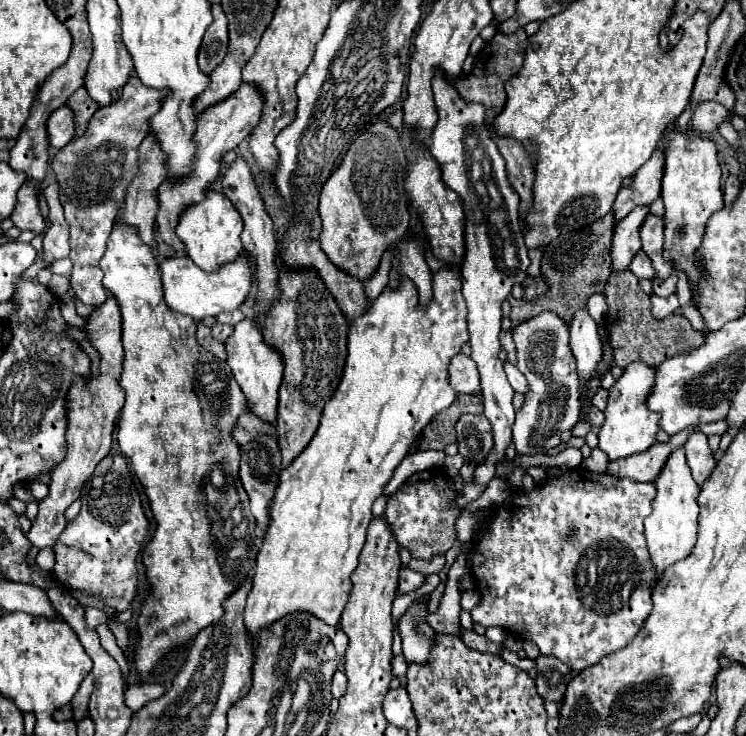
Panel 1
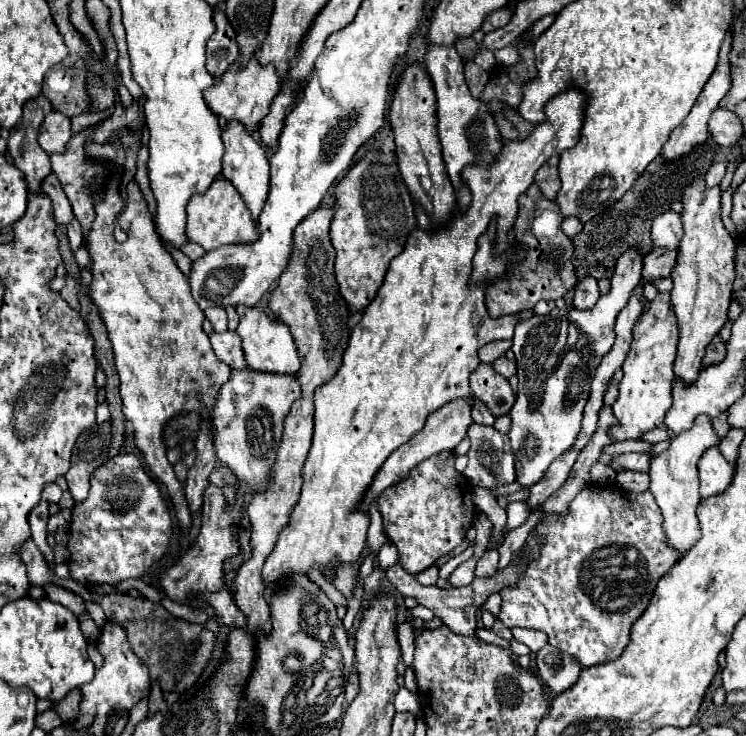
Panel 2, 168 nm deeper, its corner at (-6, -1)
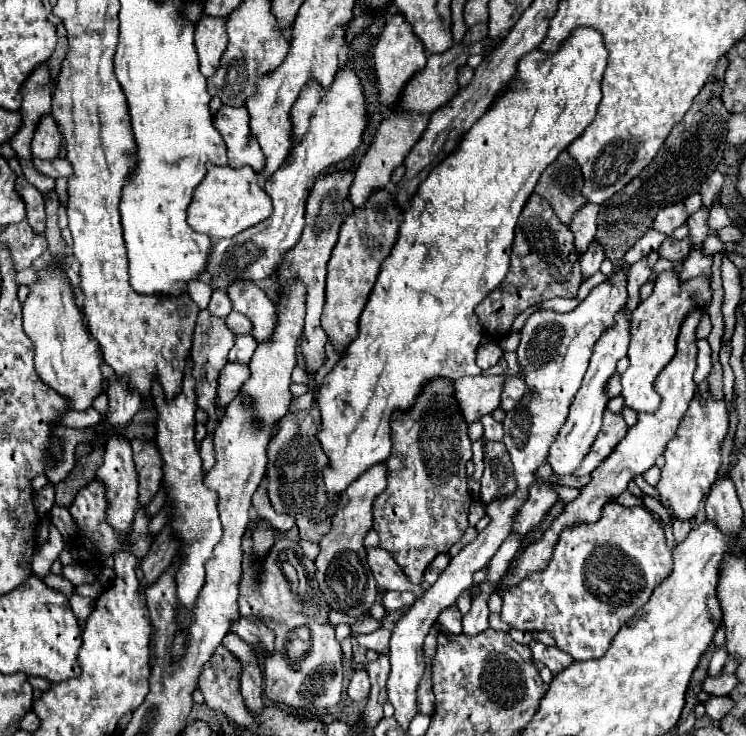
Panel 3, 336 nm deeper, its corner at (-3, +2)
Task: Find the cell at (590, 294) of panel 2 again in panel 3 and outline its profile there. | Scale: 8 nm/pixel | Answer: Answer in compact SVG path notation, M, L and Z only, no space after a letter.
M592 243L590 249L588 249L584 255L580 255L580 269L582 269L584 279L588 279L588 277L592 277L594 273L598 273L602 261L604 261L604 251L602 251L602 247L600 247L598 243Z

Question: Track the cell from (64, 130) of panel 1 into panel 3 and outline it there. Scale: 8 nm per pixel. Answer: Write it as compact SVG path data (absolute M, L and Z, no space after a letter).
M52 115L42 117L32 137L32 155L40 159L54 159L58 157L60 147L62 147L62 133L58 129L58 123L54 121Z

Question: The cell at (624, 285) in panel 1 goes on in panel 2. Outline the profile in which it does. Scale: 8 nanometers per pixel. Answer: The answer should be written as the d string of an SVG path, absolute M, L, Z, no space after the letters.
M719 342L719 344L709 344L707 348L707 354L703 358L703 366L711 366L711 364L717 364L725 358L727 354L727 344L725 342Z

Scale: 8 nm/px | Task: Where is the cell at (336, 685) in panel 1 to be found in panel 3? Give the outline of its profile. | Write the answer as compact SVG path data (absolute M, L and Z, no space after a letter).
M360 669L360 671L354 671L352 673L352 679L348 683L348 697L352 701L362 701L370 695L370 679L368 679L368 673L366 669Z

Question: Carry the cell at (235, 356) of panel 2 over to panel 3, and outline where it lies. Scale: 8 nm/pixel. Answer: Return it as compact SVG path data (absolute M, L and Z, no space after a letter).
M236 335L236 343L234 347L230 349L230 355L228 355L228 361L236 361L236 363L250 363L254 351L256 351L258 343L252 335Z

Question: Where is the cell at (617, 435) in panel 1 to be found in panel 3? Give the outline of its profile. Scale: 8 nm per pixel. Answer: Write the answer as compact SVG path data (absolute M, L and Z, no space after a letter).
M664 271L654 281L654 293L632 311L630 347L628 347L630 367L622 373L622 397L628 409L636 413L654 413L658 409L662 399L658 397L654 389L654 381L676 353L680 323L694 307L710 303L710 295L712 295L712 289L706 277L702 277L702 281L692 279L680 285L678 275L674 271Z

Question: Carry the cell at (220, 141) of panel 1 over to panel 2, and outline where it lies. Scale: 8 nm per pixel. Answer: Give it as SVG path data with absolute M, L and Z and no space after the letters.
M253 56L249 62L239 62L235 60L225 74L203 92L205 102L209 104L209 108L217 114L223 116L225 120L237 120L241 124L245 124L245 128L249 132L255 132L259 128L259 122L267 116L271 100L277 96L279 92L279 76L275 72L275 66L269 64L261 64L257 60L257 56Z

